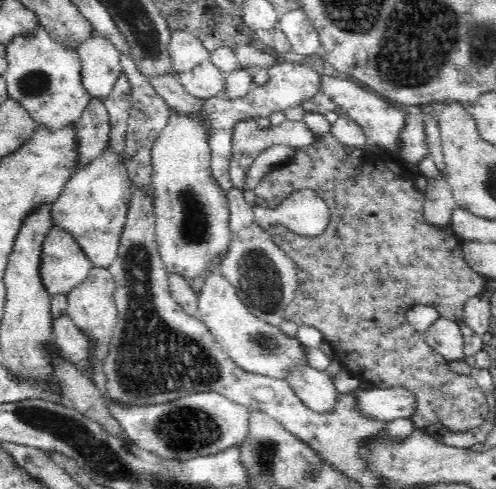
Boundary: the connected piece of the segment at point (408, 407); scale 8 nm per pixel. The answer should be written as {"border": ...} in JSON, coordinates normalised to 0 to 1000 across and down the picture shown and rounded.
{"border":[[[813,791],[740,793],[722,802],[722,840],[762,859],[833,857],[843,816]]]}

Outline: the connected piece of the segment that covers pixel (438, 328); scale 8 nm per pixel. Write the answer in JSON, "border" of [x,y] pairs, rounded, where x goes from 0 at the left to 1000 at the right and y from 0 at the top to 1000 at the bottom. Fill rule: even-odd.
{"border":[[[887,648],[855,683],[867,714],[899,736],[935,734],[935,685],[919,654]]]}

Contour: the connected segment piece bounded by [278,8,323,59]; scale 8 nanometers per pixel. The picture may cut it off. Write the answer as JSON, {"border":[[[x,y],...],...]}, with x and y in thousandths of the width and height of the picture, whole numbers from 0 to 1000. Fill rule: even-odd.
{"border":[[[607,16],[577,22],[577,29],[567,31],[560,55],[583,80],[591,106],[601,106],[619,121],[651,94],[645,90],[643,67]]]}

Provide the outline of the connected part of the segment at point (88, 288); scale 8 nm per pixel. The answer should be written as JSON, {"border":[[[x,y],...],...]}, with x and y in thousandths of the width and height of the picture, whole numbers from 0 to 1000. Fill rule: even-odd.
{"border":[[[188,546],[177,569],[135,597],[133,642],[149,656],[149,665],[181,693],[181,724],[173,732],[175,748],[163,765],[171,765],[185,779],[190,757],[212,740],[218,728],[222,701],[230,683],[230,669],[236,665],[236,626],[230,605],[230,571],[222,554],[212,548]]]}

